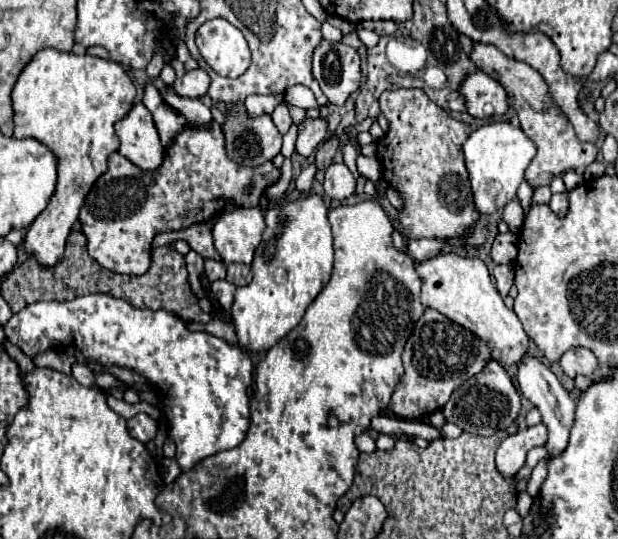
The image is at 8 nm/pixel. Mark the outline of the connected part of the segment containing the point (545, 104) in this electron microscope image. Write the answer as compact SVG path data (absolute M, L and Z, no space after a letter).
M473 43L473 49L471 49L469 57L471 57L471 61L475 63L477 69L485 71L487 75L491 75L495 81L499 81L507 89L509 101L511 101L513 109L517 111L517 115L519 115L523 133L537 147L537 155L533 157L531 165L525 171L527 183L533 189L537 189L541 185L549 185L553 181L553 177L563 175L569 169L573 169L577 173L585 173L585 169L597 157L597 147L593 143L583 143L583 141L577 139L577 135L573 131L573 125L561 113L559 105L549 97L543 77L533 67L529 67L521 61L513 61L511 57L505 57L505 53L501 53L495 45Z

